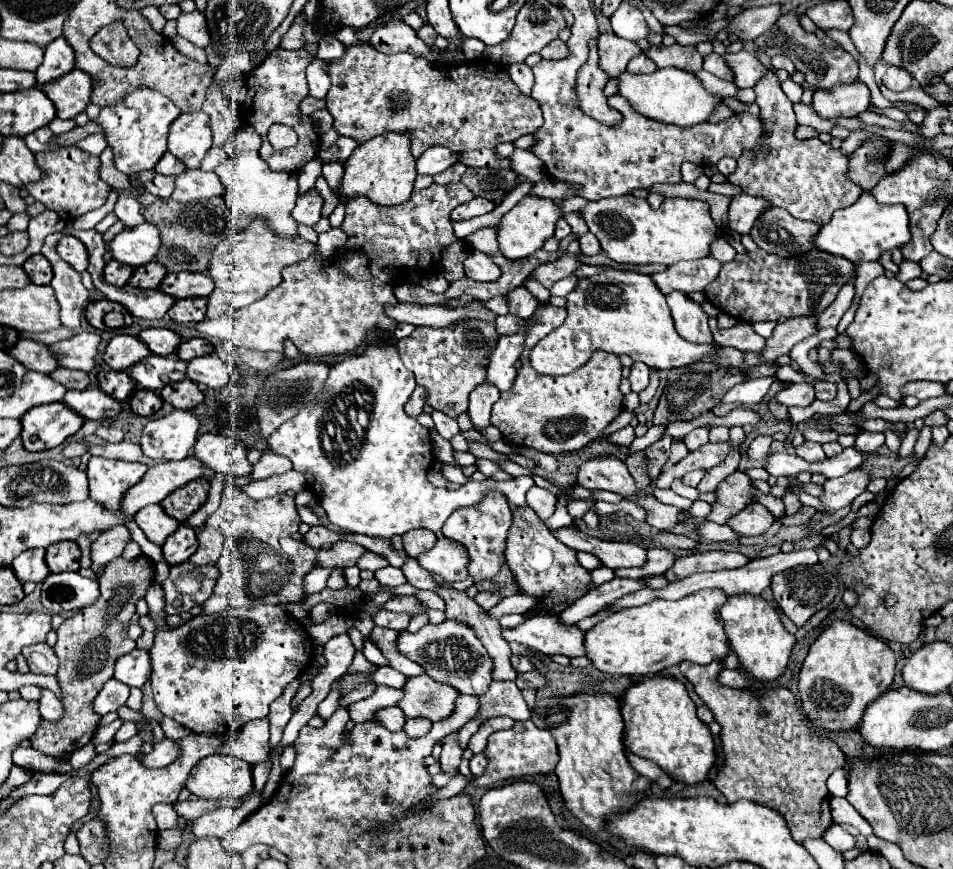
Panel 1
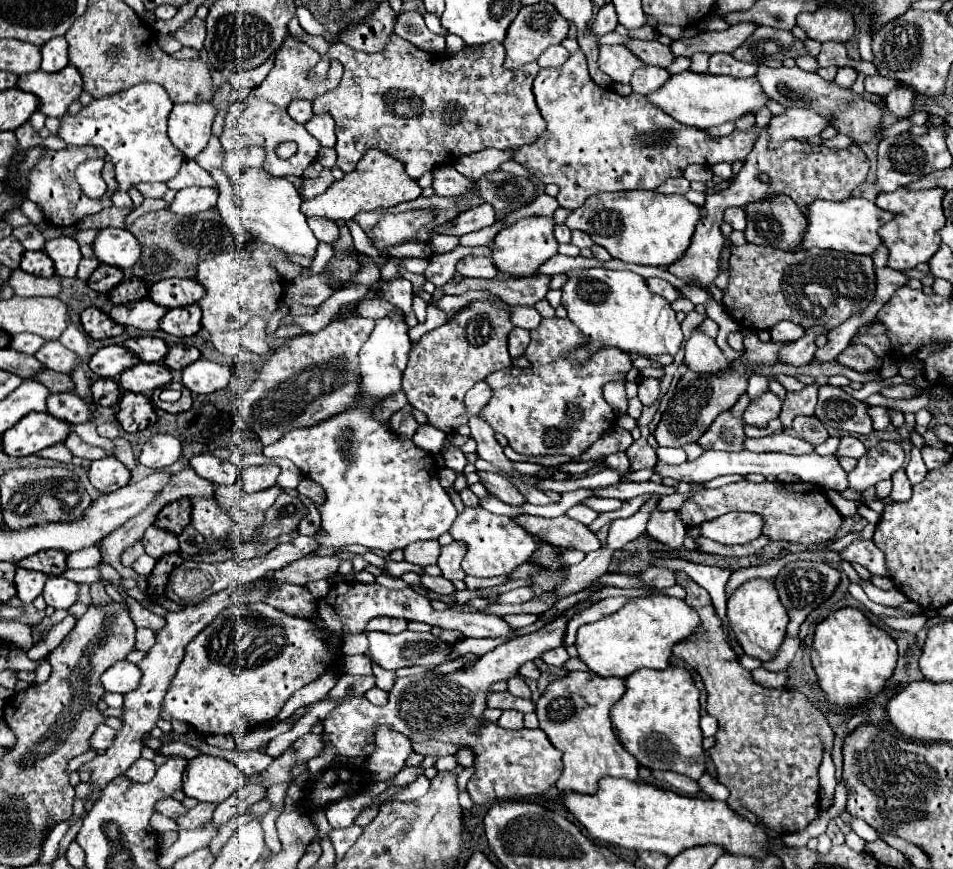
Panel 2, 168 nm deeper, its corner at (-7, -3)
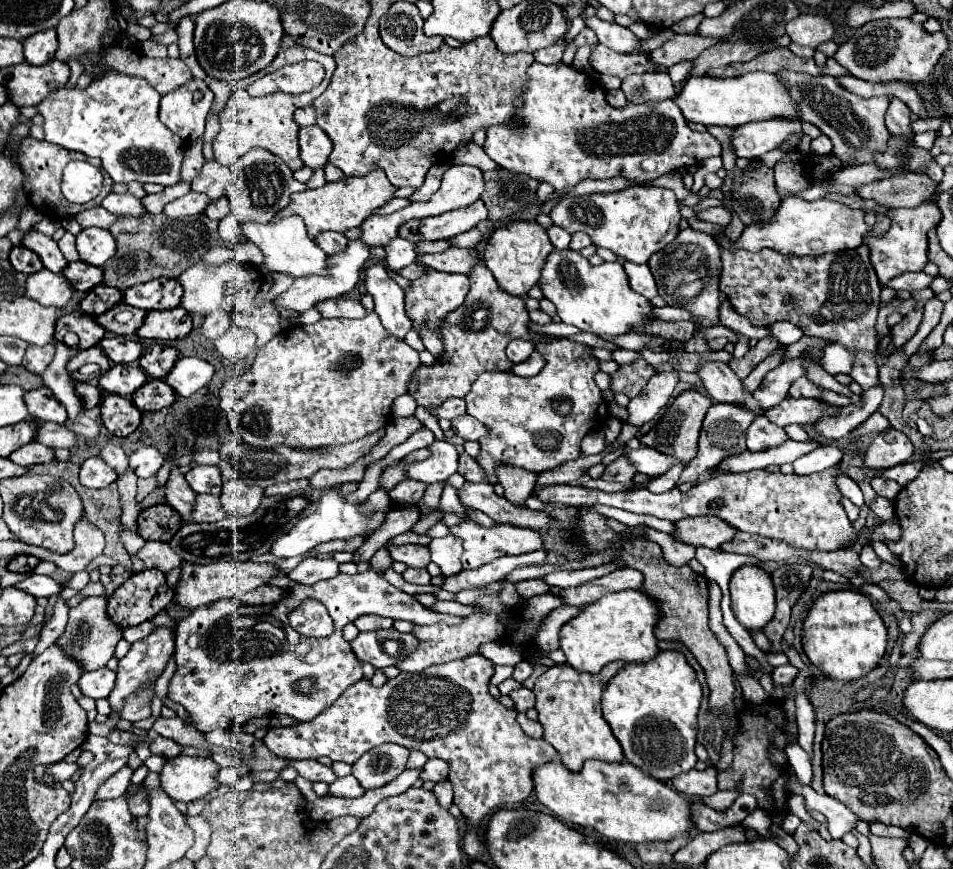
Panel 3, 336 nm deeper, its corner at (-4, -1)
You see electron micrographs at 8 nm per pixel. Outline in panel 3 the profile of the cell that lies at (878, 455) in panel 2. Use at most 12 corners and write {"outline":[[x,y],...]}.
{"outline":[[896,429],[878,433],[864,467],[890,469],[908,461],[914,445]]}

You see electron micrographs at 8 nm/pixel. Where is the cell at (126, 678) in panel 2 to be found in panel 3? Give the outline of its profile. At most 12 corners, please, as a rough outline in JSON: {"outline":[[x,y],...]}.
{"outline":[[108,667],[78,679],[82,695],[102,699],[114,689],[116,673]]}

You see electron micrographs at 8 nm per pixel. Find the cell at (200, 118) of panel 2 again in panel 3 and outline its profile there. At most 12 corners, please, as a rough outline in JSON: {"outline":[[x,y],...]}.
{"outline":[[192,77],[162,95],[160,121],[186,143],[202,137],[212,91]]}

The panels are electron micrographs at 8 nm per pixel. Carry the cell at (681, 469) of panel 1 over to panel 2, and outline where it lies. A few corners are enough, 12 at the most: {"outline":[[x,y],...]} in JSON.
{"outline":[[789,433],[745,439],[753,453],[783,451],[791,455],[813,453],[815,447]]}

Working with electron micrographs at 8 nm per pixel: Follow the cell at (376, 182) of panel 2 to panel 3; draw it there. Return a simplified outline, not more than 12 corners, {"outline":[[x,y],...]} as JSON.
{"outline":[[384,171],[292,195],[310,239],[346,233],[392,199]]}

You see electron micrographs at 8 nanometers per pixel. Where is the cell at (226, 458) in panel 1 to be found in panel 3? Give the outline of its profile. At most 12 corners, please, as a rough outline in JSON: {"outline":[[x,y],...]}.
{"outline":[[194,465],[186,481],[196,493],[220,495],[220,469]]}

